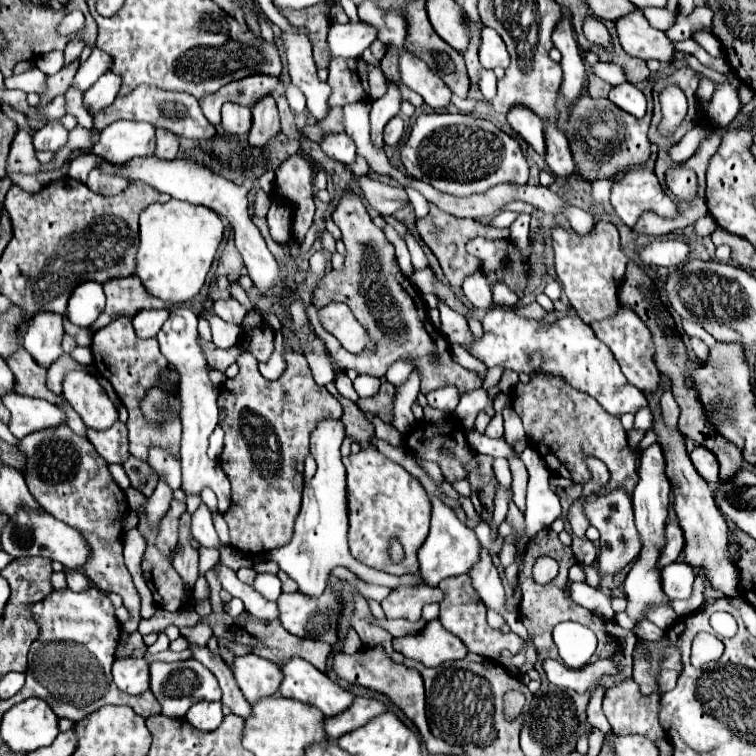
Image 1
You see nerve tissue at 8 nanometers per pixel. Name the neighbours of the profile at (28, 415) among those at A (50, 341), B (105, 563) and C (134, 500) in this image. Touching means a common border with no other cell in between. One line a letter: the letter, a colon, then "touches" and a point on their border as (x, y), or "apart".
A: apart
B: touches (42, 430)
C: apart

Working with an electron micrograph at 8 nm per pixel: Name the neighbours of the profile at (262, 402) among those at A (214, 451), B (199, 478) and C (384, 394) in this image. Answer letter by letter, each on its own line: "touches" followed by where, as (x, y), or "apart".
A: touches (223, 439)
B: touches (216, 401)
C: touches (359, 408)

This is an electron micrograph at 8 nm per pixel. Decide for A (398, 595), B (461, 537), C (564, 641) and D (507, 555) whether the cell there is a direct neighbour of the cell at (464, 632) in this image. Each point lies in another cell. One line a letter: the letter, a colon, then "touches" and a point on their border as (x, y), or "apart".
A: touches (442, 593)
B: touches (452, 576)
C: apart
D: apart

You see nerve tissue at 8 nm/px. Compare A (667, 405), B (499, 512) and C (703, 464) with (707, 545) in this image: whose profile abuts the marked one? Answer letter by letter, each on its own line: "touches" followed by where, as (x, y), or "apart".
A: touches (667, 426)
B: apart
C: touches (698, 472)

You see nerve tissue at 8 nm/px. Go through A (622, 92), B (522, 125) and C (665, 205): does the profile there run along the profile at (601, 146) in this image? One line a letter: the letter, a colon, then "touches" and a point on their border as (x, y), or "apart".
A: touches (624, 110)
B: apart
C: touches (629, 169)

